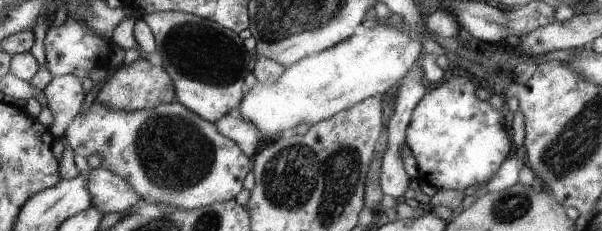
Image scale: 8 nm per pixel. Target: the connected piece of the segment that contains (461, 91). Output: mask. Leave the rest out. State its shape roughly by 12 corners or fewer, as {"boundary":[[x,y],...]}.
{"boundary":[[468,74],[430,90],[408,145],[437,189],[483,187],[510,154]]}

